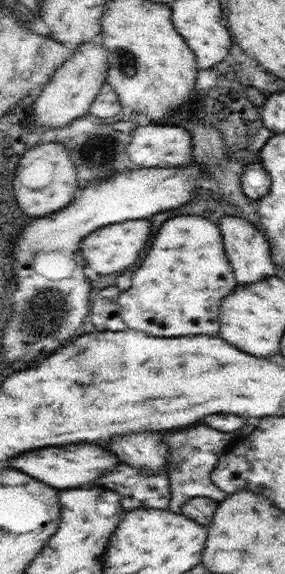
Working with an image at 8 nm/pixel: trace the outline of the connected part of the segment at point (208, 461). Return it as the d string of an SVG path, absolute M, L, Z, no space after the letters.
M248 418L248 424L244 426L244 430L234 432L230 436L230 432L221 431L212 426L198 426L198 428L186 428L180 431L170 431L166 434L166 439L170 443L170 457L172 457L172 464L170 464L170 476L172 480L171 490L171 507L169 508L176 514L183 514L182 510L186 506L186 502L190 502L193 498L198 496L206 496L218 502L222 502L227 496L216 488L216 484L212 482L212 469L214 465L218 465L218 459L222 453L231 446L230 438L238 437L238 434L248 434L250 430L256 428L256 424L260 422L260 418Z

